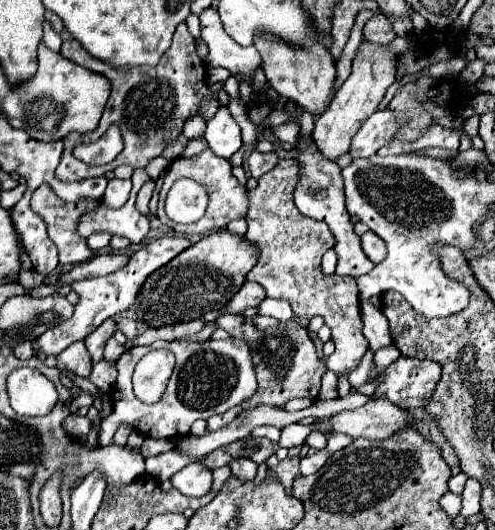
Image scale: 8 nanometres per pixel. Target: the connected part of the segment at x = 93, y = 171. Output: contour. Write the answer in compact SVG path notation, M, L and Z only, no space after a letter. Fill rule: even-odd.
M181 23L177 27L177 33L173 37L173 45L169 51L165 51L165 55L161 57L161 61L157 63L157 67L151 65L141 65L141 67L113 67L105 61L95 59L93 55L85 53L85 47L81 47L81 43L77 39L67 39L61 45L61 55L71 59L73 63L91 69L95 73L105 75L107 79L111 79L113 83L113 91L111 97L105 105L103 117L97 125L95 131L91 133L69 133L67 137L63 137L65 143L65 151L61 157L61 163L57 167L57 177L69 179L69 181L77 181L77 179L87 179L87 177L101 177L107 171L113 171L119 165L131 165L131 167L145 167L153 157L161 155L163 147L173 141L177 135L181 135L183 123L187 117L197 113L199 101L203 97L209 97L215 93L209 93L207 83L205 83L205 63L199 59L197 51L195 51L195 39L191 37L191 33L187 31L187 25ZM125 111L137 111L137 129L133 125L129 125ZM111 123L117 123L123 131L123 139L125 139L125 149L117 155L115 161L107 163L107 165L87 165L79 159L73 157L73 147L75 143L87 143L87 141L95 141L97 137L101 137L107 127Z

